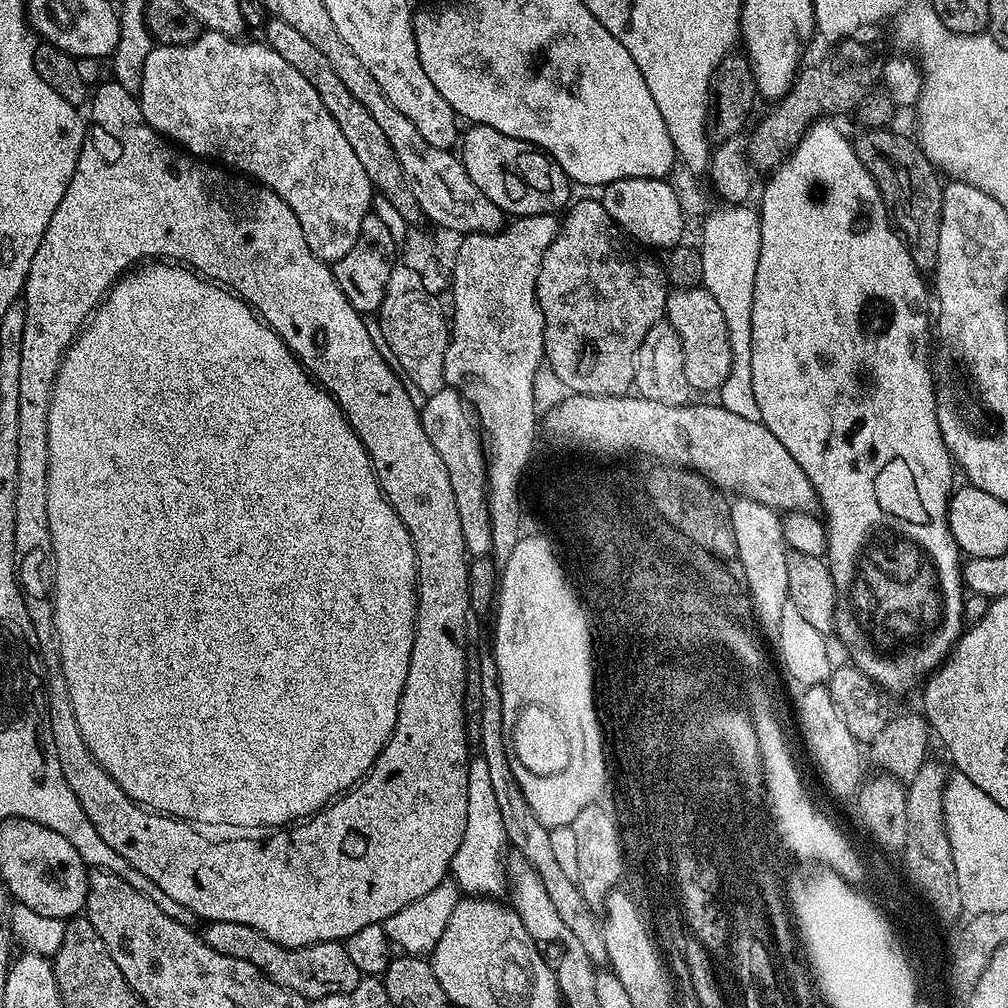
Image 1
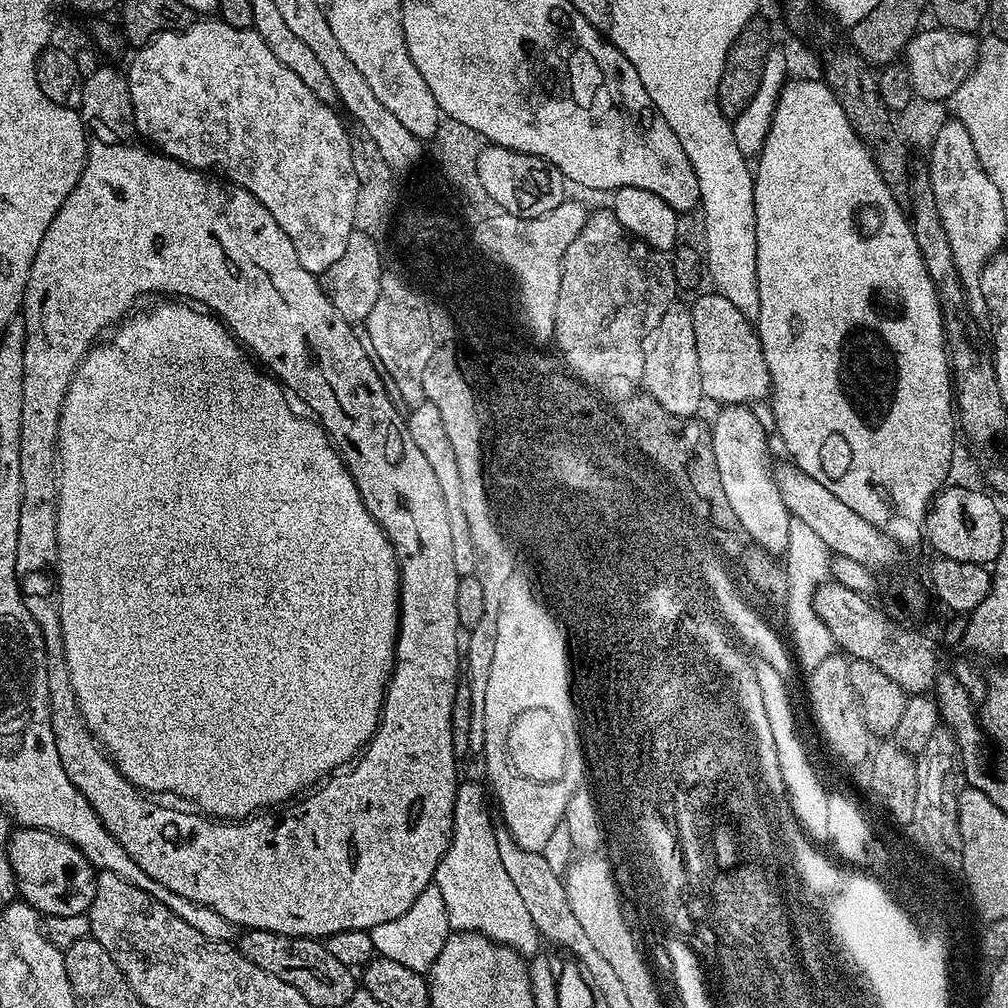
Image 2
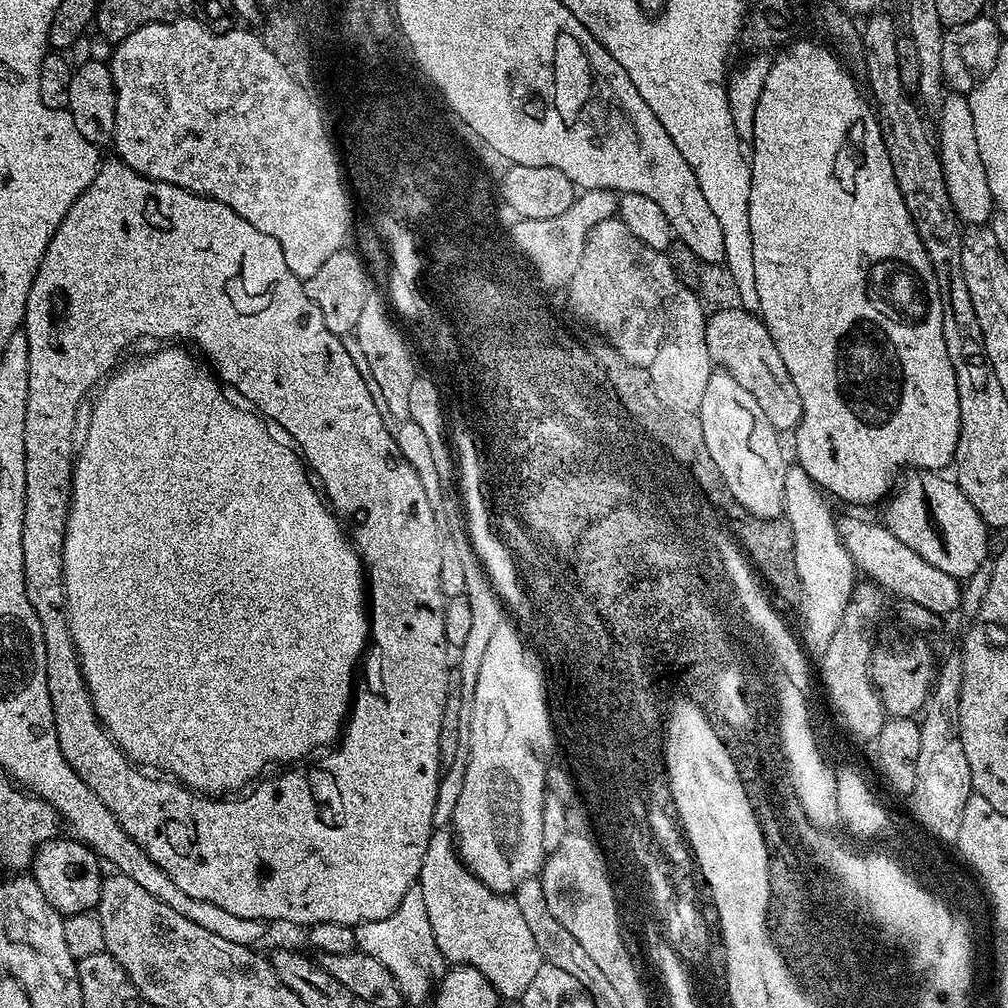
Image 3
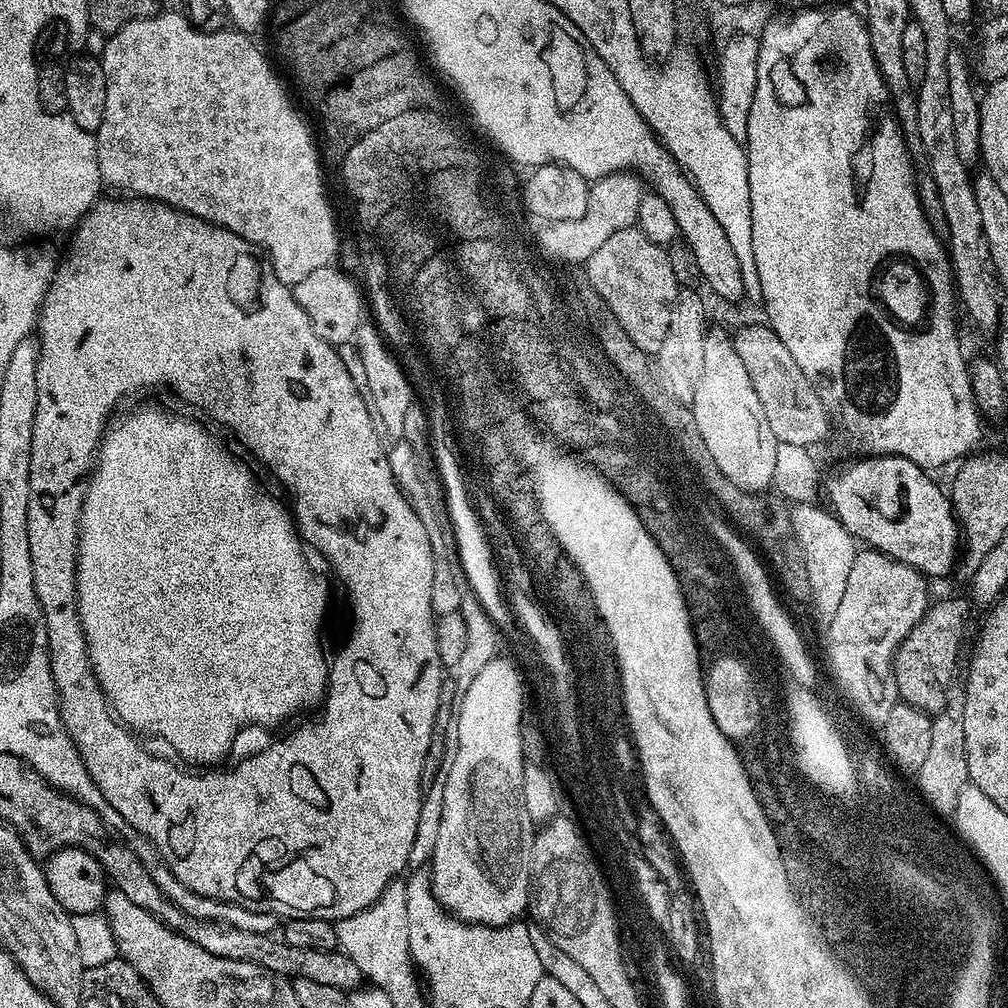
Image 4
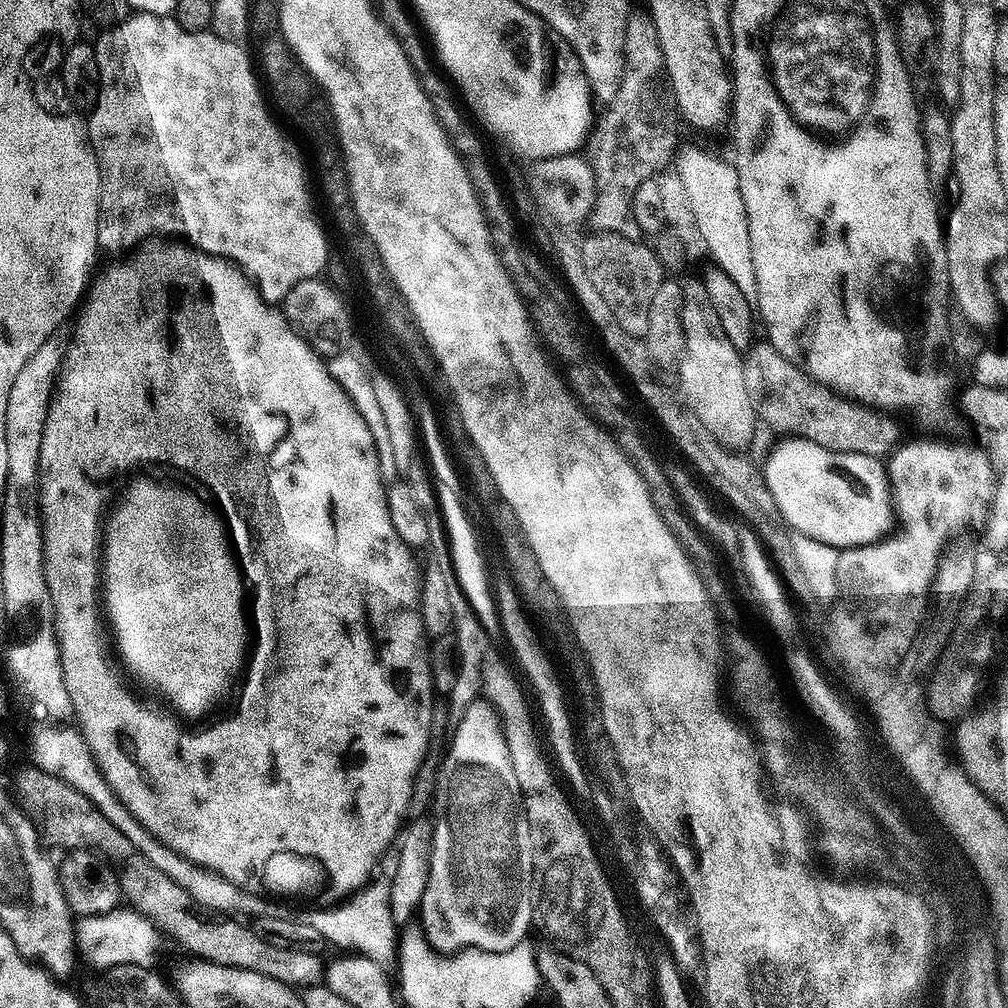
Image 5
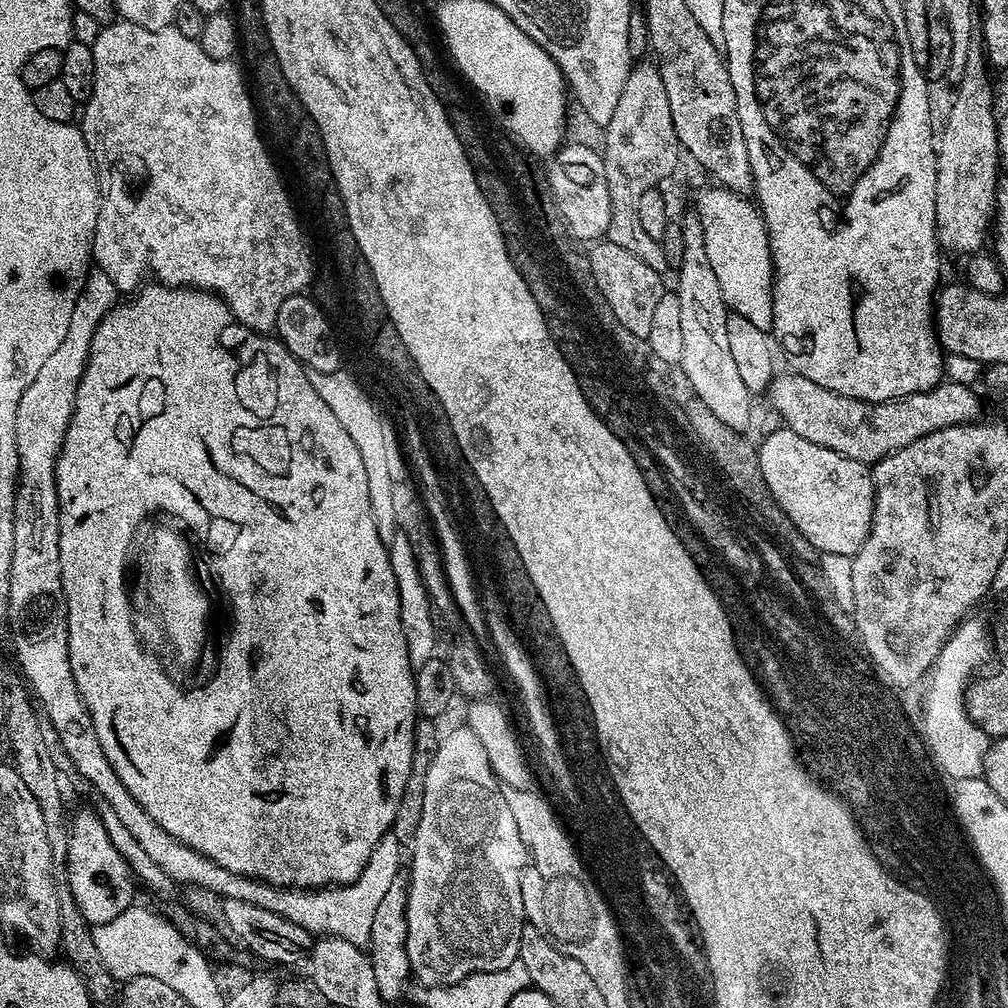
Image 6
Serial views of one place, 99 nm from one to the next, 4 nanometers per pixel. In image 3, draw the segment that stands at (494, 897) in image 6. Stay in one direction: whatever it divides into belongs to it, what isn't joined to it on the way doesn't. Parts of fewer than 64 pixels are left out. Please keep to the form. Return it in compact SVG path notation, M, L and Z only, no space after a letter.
M511 622L498 626L490 638L486 658L478 669L478 686L474 686L474 714L467 728L469 764L463 779L462 794L454 808L450 828L458 855L469 871L491 892L512 894L523 880L531 879L544 867L546 853L542 846L542 814L549 787L548 755L556 748L556 732L548 713L548 696L544 693L544 672L540 660L528 649L526 641Z

